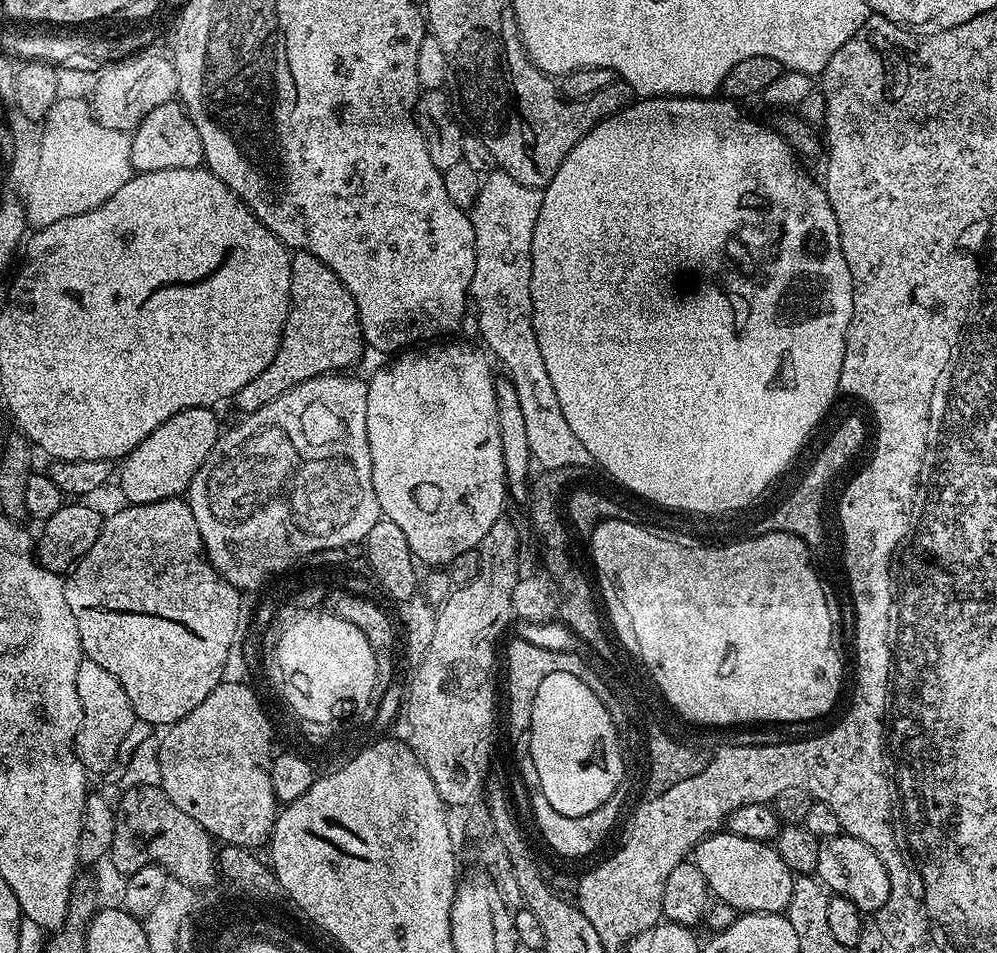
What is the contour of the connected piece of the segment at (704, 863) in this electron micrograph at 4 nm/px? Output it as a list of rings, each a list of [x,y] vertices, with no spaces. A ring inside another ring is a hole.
[[[727,830],[712,833],[694,849],[694,863],[706,878],[709,893],[722,902],[730,902],[737,913],[784,912],[790,902],[793,872],[771,843],[738,838]]]

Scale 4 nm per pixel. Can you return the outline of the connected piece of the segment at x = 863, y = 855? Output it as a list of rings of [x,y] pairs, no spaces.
[[[847,834],[820,840],[815,875],[829,893],[846,897],[864,914],[879,912],[890,898],[890,874],[886,874],[882,858],[878,858],[878,854],[866,846],[866,842]]]

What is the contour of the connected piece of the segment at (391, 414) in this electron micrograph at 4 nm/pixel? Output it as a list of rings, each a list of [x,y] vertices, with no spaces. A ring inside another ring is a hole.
[[[432,342],[419,350],[405,351],[389,359],[392,361],[385,368],[378,369],[372,377],[367,377],[366,380],[368,386],[366,434],[370,438],[374,494],[378,494],[381,513],[390,522],[395,522],[402,529],[402,534],[406,534],[406,542],[410,542],[413,557],[420,562],[425,560],[428,566],[448,566],[451,560],[466,555],[471,548],[472,551],[479,549],[482,538],[486,538],[486,530],[490,530],[490,526],[494,526],[494,522],[505,515],[504,500],[506,501],[508,496],[508,480],[504,476],[504,459],[502,458],[502,434],[498,430],[496,380],[494,375],[492,376],[493,361],[483,347],[480,349],[472,344],[444,343],[448,342]]]

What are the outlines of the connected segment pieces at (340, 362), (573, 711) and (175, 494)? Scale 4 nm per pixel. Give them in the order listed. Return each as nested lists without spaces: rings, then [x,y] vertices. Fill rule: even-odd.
[[[296,252],[292,256],[292,304],[288,308],[288,321],[278,354],[274,354],[274,362],[270,362],[254,382],[246,382],[246,386],[238,390],[234,405],[240,414],[262,410],[262,406],[310,378],[351,369],[348,367],[358,363],[363,352],[366,352],[366,345],[360,311],[350,290],[346,290],[338,274],[314,258],[314,254]]]
[[[555,672],[549,674],[538,686],[533,698],[533,712],[530,731],[526,736],[528,748],[532,751],[534,770],[538,774],[538,782],[542,786],[542,794],[546,794],[546,802],[558,814],[563,816],[589,816],[610,794],[621,787],[620,779],[626,773],[619,753],[619,738],[616,734],[612,715],[607,706],[594,694],[591,683],[587,679],[574,674]]]
[[[191,408],[166,418],[154,434],[138,442],[134,450],[125,456],[118,468],[120,492],[128,504],[149,504],[163,500],[175,500],[187,493],[194,474],[206,462],[206,454],[214,450],[222,435],[222,427],[216,421],[217,413],[210,408]],[[121,467],[121,468],[120,468]]]

